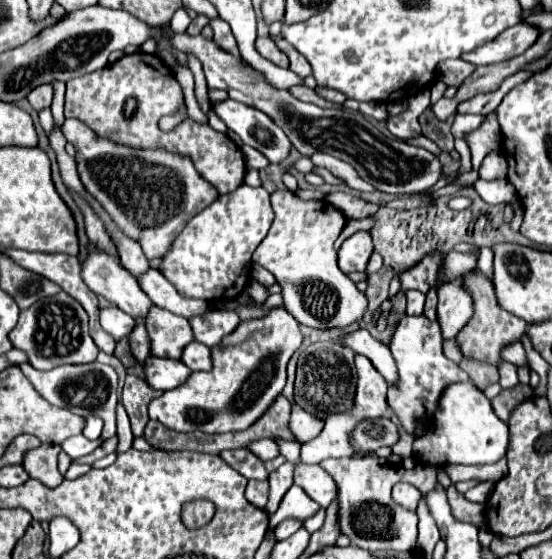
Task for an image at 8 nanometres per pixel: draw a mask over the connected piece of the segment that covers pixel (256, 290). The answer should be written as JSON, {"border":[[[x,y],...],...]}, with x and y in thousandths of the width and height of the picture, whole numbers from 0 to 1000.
{"border":[[[453,501],[449,504],[449,512],[446,512],[446,526],[457,533],[457,537],[464,537],[464,540],[478,540],[482,537],[482,530],[486,530],[486,522],[482,522],[482,515],[467,504],[467,501]]]}

